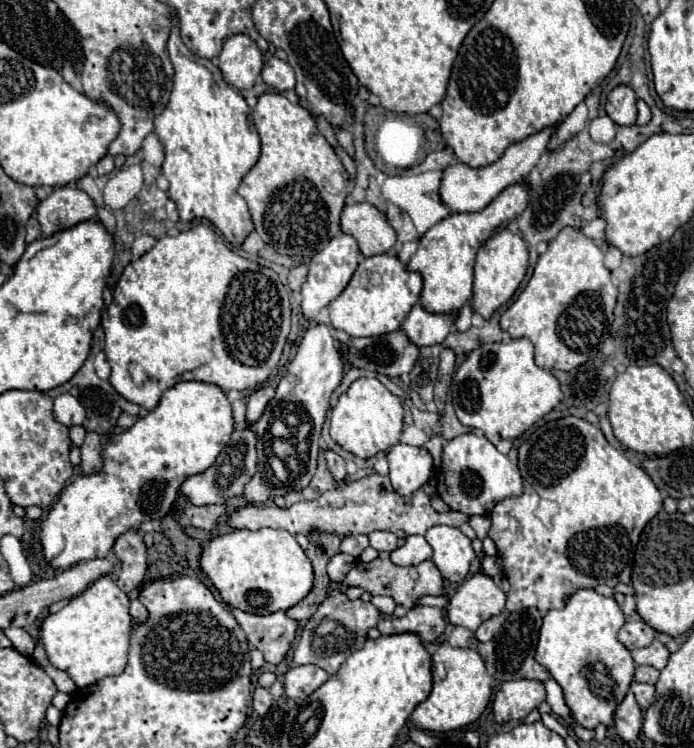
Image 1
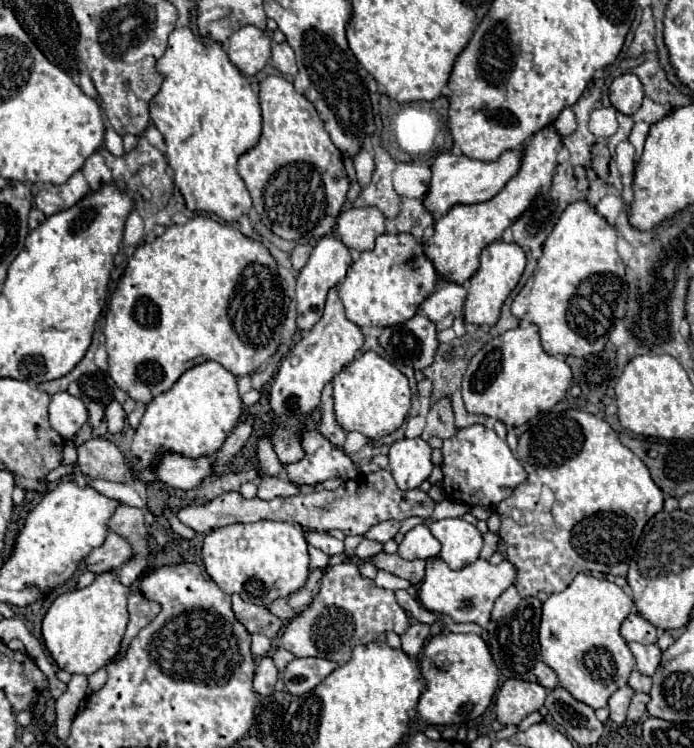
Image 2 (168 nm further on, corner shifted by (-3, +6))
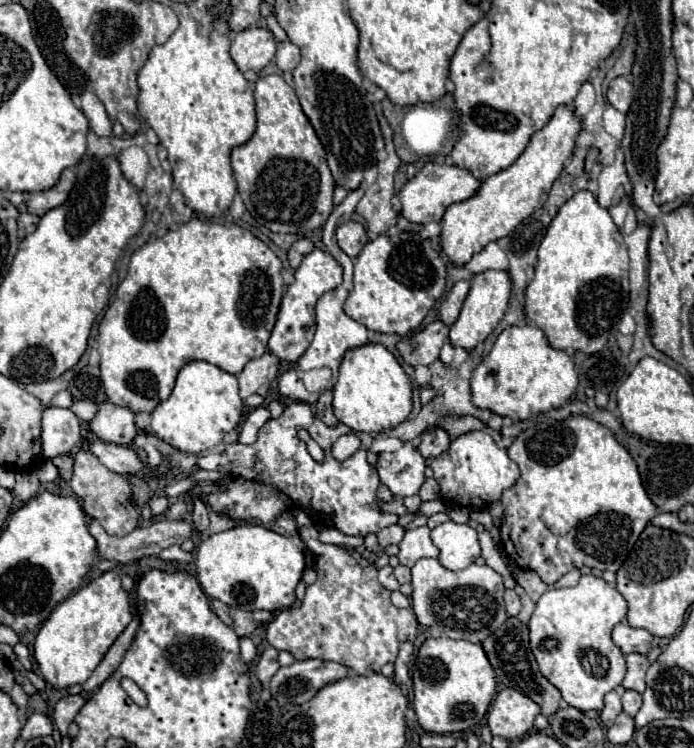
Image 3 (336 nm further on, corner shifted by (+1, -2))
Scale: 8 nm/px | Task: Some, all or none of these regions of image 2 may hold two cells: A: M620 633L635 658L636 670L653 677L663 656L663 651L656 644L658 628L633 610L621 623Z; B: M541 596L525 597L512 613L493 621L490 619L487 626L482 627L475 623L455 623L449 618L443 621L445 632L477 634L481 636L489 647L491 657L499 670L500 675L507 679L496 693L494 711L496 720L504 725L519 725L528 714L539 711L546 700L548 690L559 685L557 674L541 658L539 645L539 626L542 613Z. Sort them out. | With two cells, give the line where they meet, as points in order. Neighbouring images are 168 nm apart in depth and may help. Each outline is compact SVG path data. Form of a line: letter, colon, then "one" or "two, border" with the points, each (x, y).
A: two, border (655, 644), (632, 641), (628, 645)
B: two, border (507, 679), (512, 677), (536, 681), (548, 689)

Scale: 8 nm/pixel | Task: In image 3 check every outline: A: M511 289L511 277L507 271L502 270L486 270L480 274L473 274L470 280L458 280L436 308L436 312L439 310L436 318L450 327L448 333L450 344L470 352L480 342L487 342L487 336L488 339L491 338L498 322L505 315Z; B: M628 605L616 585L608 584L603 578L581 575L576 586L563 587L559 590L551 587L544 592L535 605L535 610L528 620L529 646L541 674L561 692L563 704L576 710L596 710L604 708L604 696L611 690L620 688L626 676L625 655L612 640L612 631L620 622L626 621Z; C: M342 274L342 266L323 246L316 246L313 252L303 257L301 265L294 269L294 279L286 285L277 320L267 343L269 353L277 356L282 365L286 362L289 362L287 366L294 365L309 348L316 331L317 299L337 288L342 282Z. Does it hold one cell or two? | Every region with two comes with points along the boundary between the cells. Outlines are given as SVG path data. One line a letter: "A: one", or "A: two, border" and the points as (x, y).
A: two, border (469, 280), (469, 289), (464, 297), (460, 311), (450, 326)
B: one
C: one

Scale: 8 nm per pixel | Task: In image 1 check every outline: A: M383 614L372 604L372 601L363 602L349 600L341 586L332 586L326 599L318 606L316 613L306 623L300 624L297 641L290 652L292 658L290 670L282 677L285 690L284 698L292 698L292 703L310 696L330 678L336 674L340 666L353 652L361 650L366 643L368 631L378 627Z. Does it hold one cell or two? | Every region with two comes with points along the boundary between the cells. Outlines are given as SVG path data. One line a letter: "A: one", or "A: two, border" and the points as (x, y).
A: two, border (292, 665), (313, 663), (321, 667), (329, 675)

